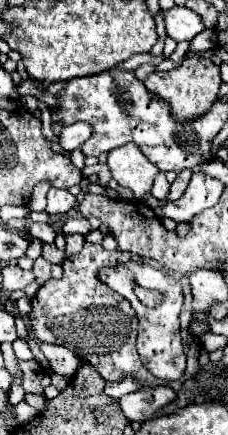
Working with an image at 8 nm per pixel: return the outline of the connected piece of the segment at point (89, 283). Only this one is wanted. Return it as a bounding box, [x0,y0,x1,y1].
[29,244,167,386]

